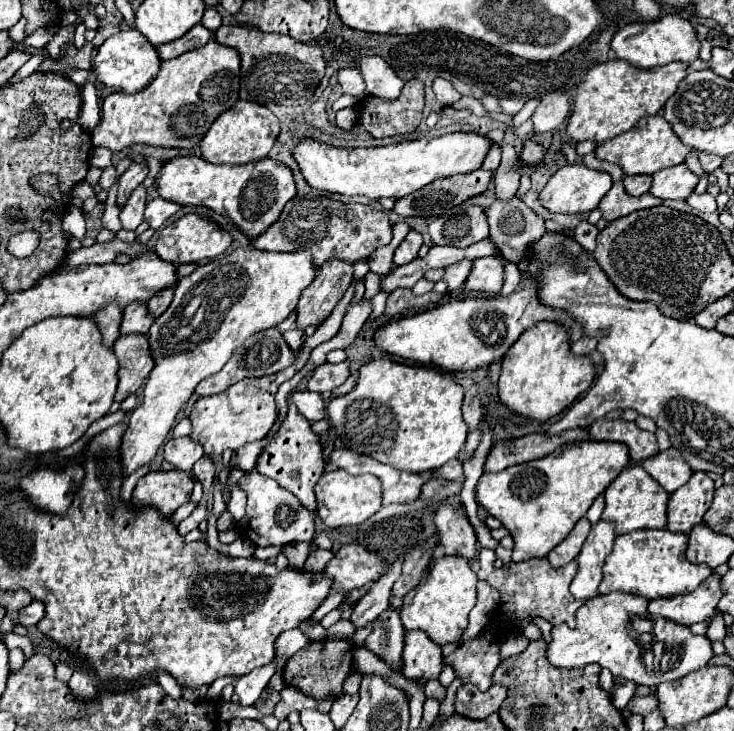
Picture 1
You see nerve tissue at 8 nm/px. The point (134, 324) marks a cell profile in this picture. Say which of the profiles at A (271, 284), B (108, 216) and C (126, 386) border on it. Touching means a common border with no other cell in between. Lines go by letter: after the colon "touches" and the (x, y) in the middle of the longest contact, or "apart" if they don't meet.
A: touches (151, 325)
B: apart
C: touches (134, 332)

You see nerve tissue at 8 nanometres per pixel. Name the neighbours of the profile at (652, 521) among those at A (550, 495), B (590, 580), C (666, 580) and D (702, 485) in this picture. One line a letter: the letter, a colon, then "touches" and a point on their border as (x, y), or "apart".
A: touches (614, 478)
B: touches (613, 522)
C: touches (642, 528)
D: touches (666, 511)

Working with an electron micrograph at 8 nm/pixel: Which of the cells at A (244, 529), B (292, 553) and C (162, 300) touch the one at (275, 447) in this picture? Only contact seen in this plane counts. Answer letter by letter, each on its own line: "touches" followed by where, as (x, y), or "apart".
A: touches (286, 489)
B: apart
C: apart

